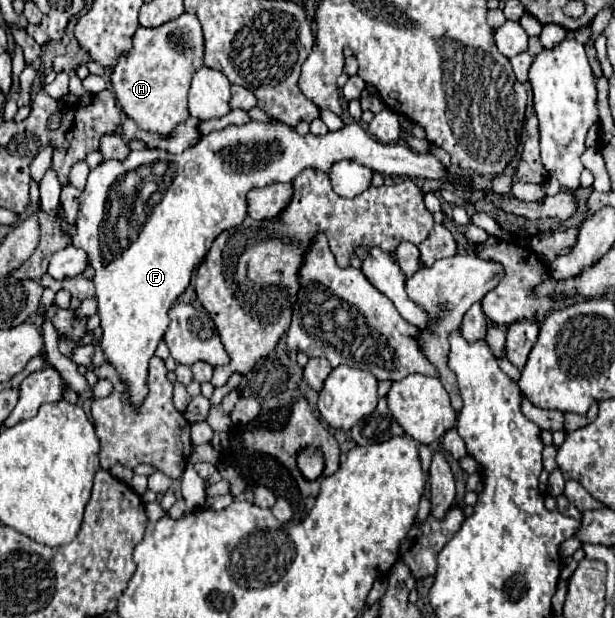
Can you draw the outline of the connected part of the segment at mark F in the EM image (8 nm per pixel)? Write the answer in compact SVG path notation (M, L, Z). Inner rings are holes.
M249 121L241 127L229 125L221 131L213 131L195 147L185 149L181 155L171 155L159 149L143 149L131 151L125 161L109 159L91 169L87 187L79 197L79 217L75 223L77 233L73 235L73 245L87 251L89 265L95 269L95 301L103 329L101 349L107 363L115 367L121 383L125 383L123 395L135 411L139 405L143 405L149 393L147 369L169 325L169 307L187 289L193 269L201 265L215 237L225 229L237 227L245 219L247 191L275 181L293 181L305 167L315 167L329 173L331 165L339 159L357 161L387 177L407 175L409 179L435 179L439 183L447 181L451 185L465 187L473 185L473 175L445 169L445 165L441 165L441 161L431 153L411 151L405 143L379 143L357 123L349 123L341 131L329 131L321 137L311 133L301 137L295 133L295 129L279 121ZM155 161L167 161L171 167L175 165L171 185L157 207L153 207L147 223L141 229L141 237L137 237L117 259L103 261L99 229L105 217L109 187L121 173Z

